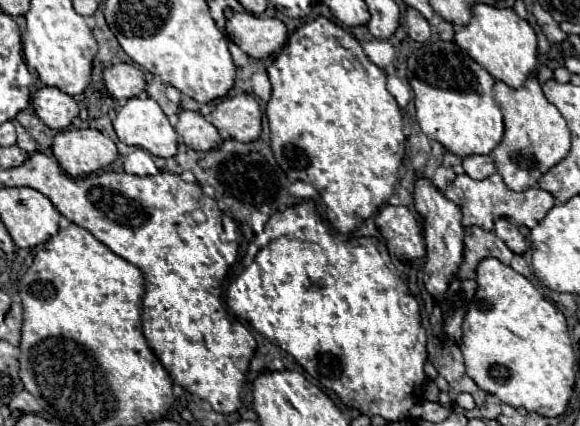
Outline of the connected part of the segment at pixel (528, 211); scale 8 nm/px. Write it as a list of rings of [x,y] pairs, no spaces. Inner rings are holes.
[[[465,173],[457,175],[455,181],[451,181],[447,185],[445,197],[461,207],[461,213],[463,213],[461,223],[463,223],[463,227],[477,225],[477,227],[481,227],[485,231],[491,231],[493,223],[497,219],[501,219],[501,217],[505,217],[507,221],[513,221],[513,225],[517,225],[517,227],[525,225],[525,227],[533,229],[547,215],[547,211],[555,205],[555,199],[553,199],[553,195],[549,191],[543,191],[541,187],[531,187],[527,191],[515,193],[503,183],[501,175],[497,175],[497,173],[487,177],[487,179],[483,179],[483,181],[475,181],[469,175],[465,175]],[[535,213],[537,213],[537,221],[535,221]]]

